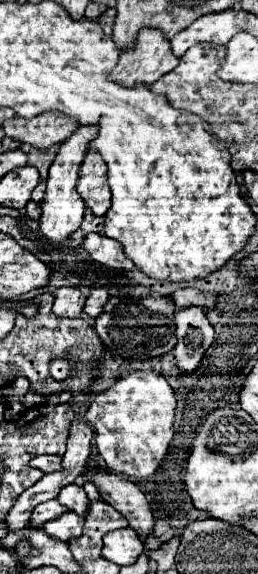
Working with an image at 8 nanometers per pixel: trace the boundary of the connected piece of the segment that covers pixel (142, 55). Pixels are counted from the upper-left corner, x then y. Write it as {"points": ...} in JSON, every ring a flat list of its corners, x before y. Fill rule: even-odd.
{"points":[[142,28,138,40,128,50,122,50,120,62,110,72,114,82,134,86,136,82,152,84,166,72,178,66,180,58,174,56,170,40,156,28]]}

